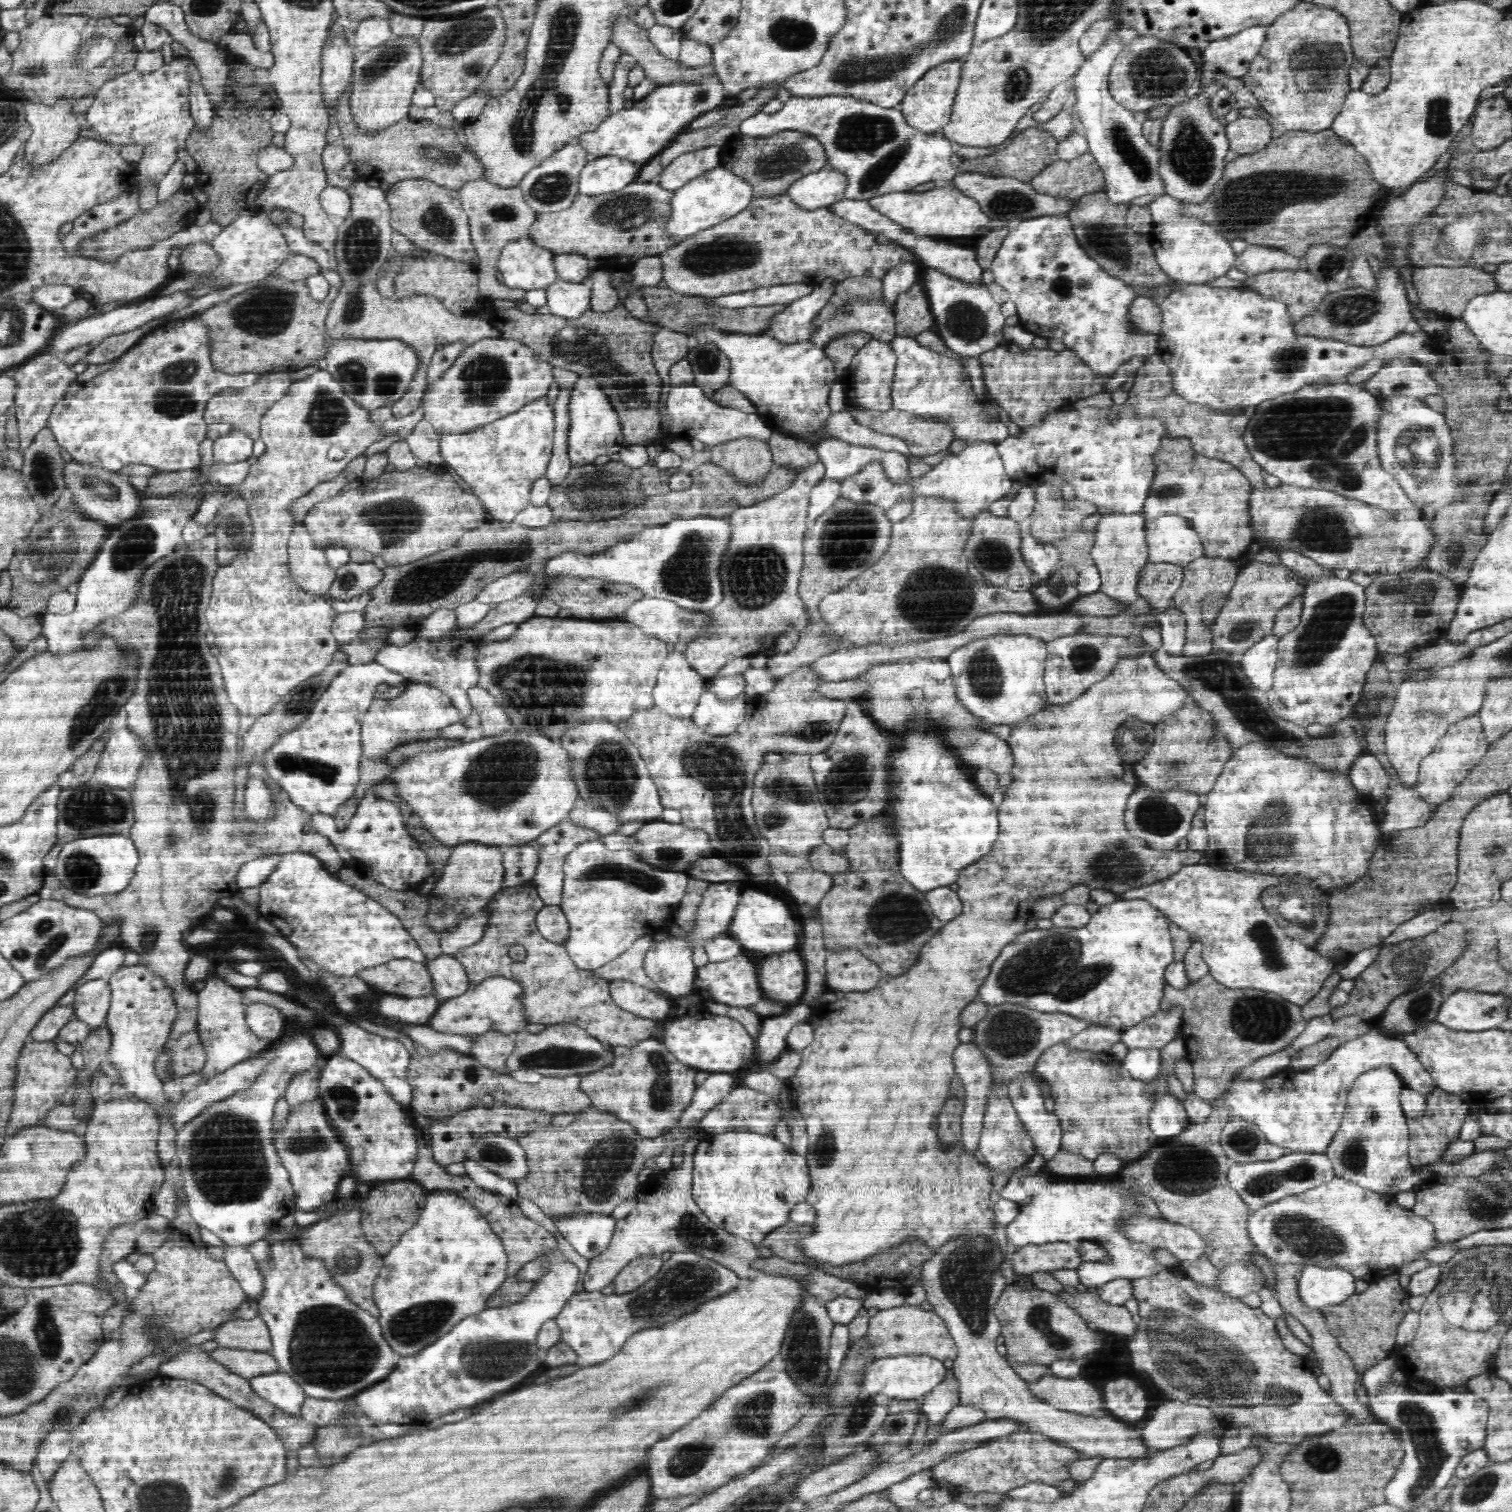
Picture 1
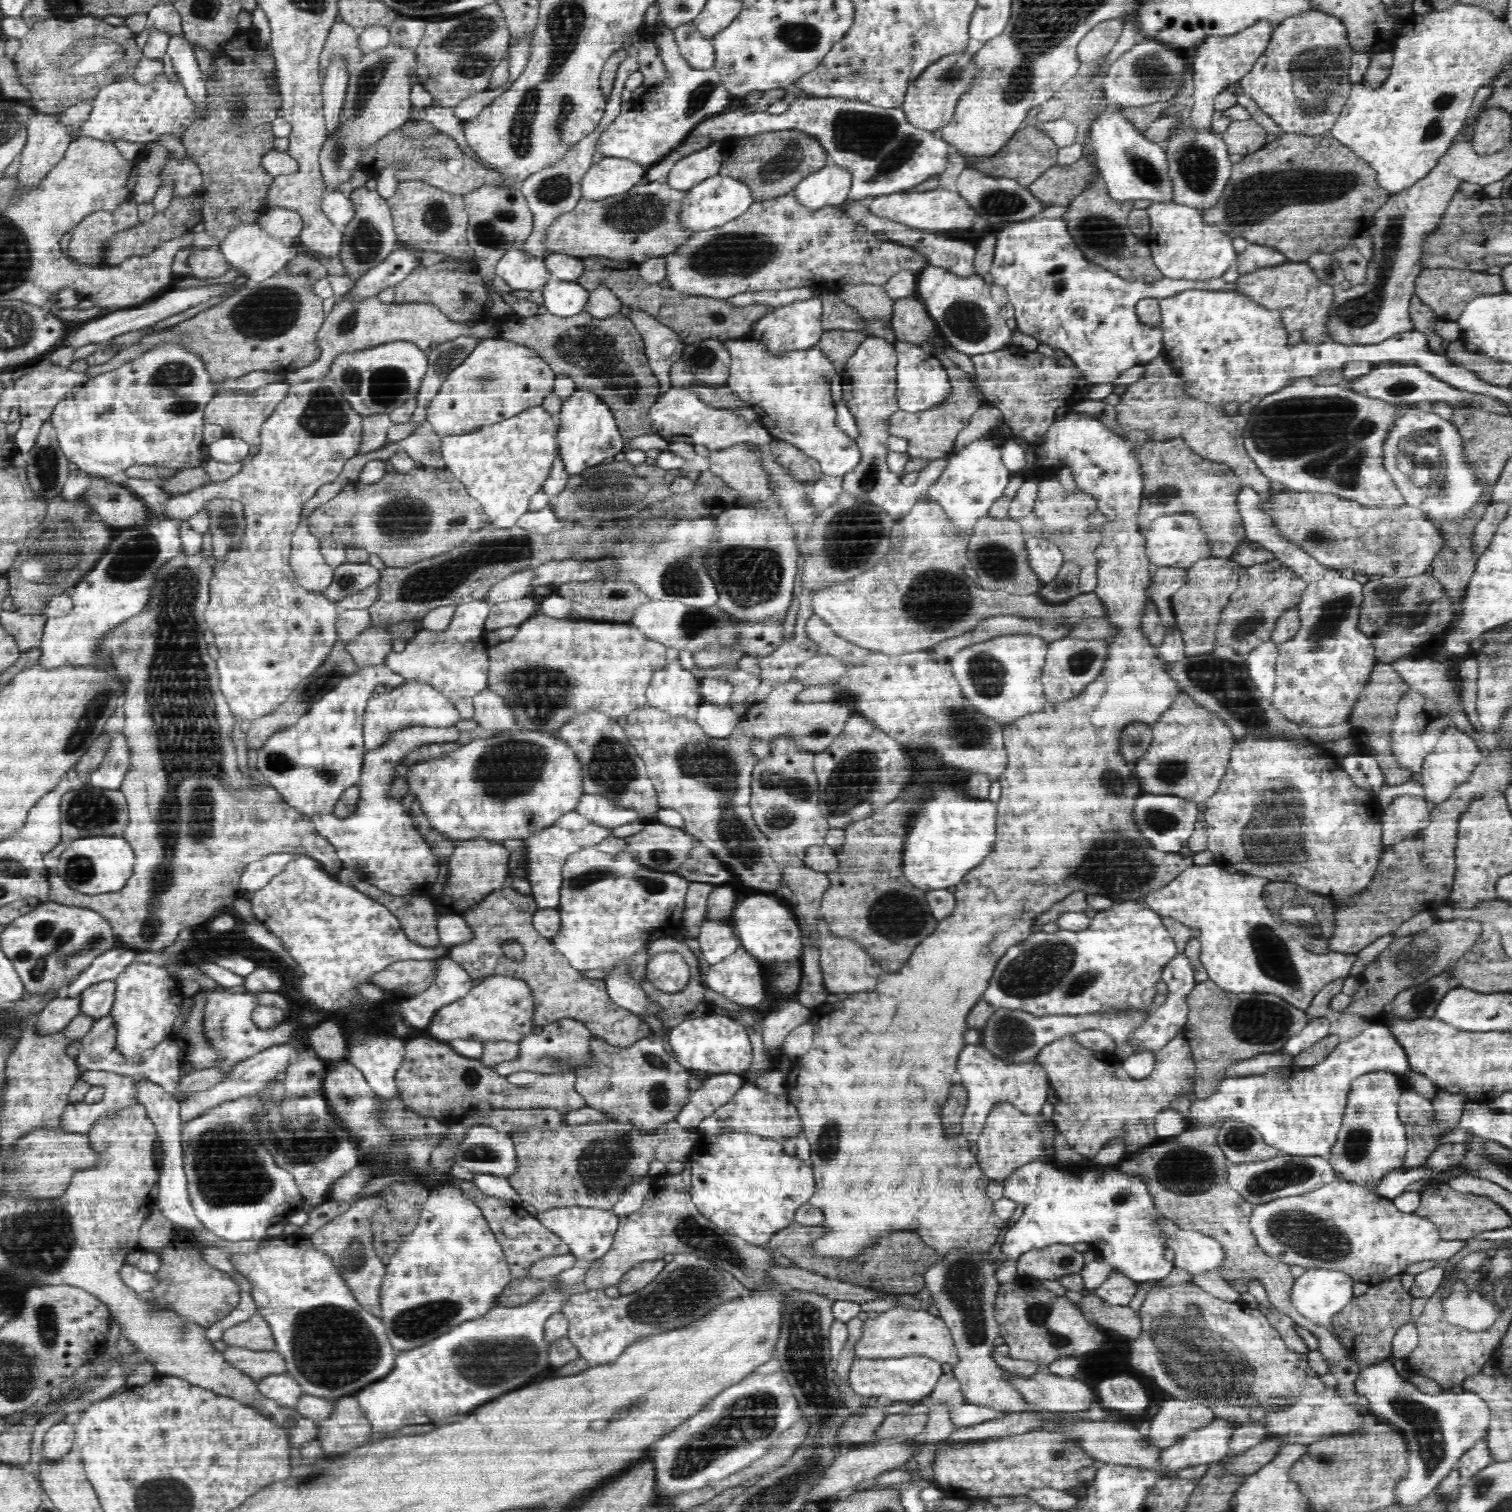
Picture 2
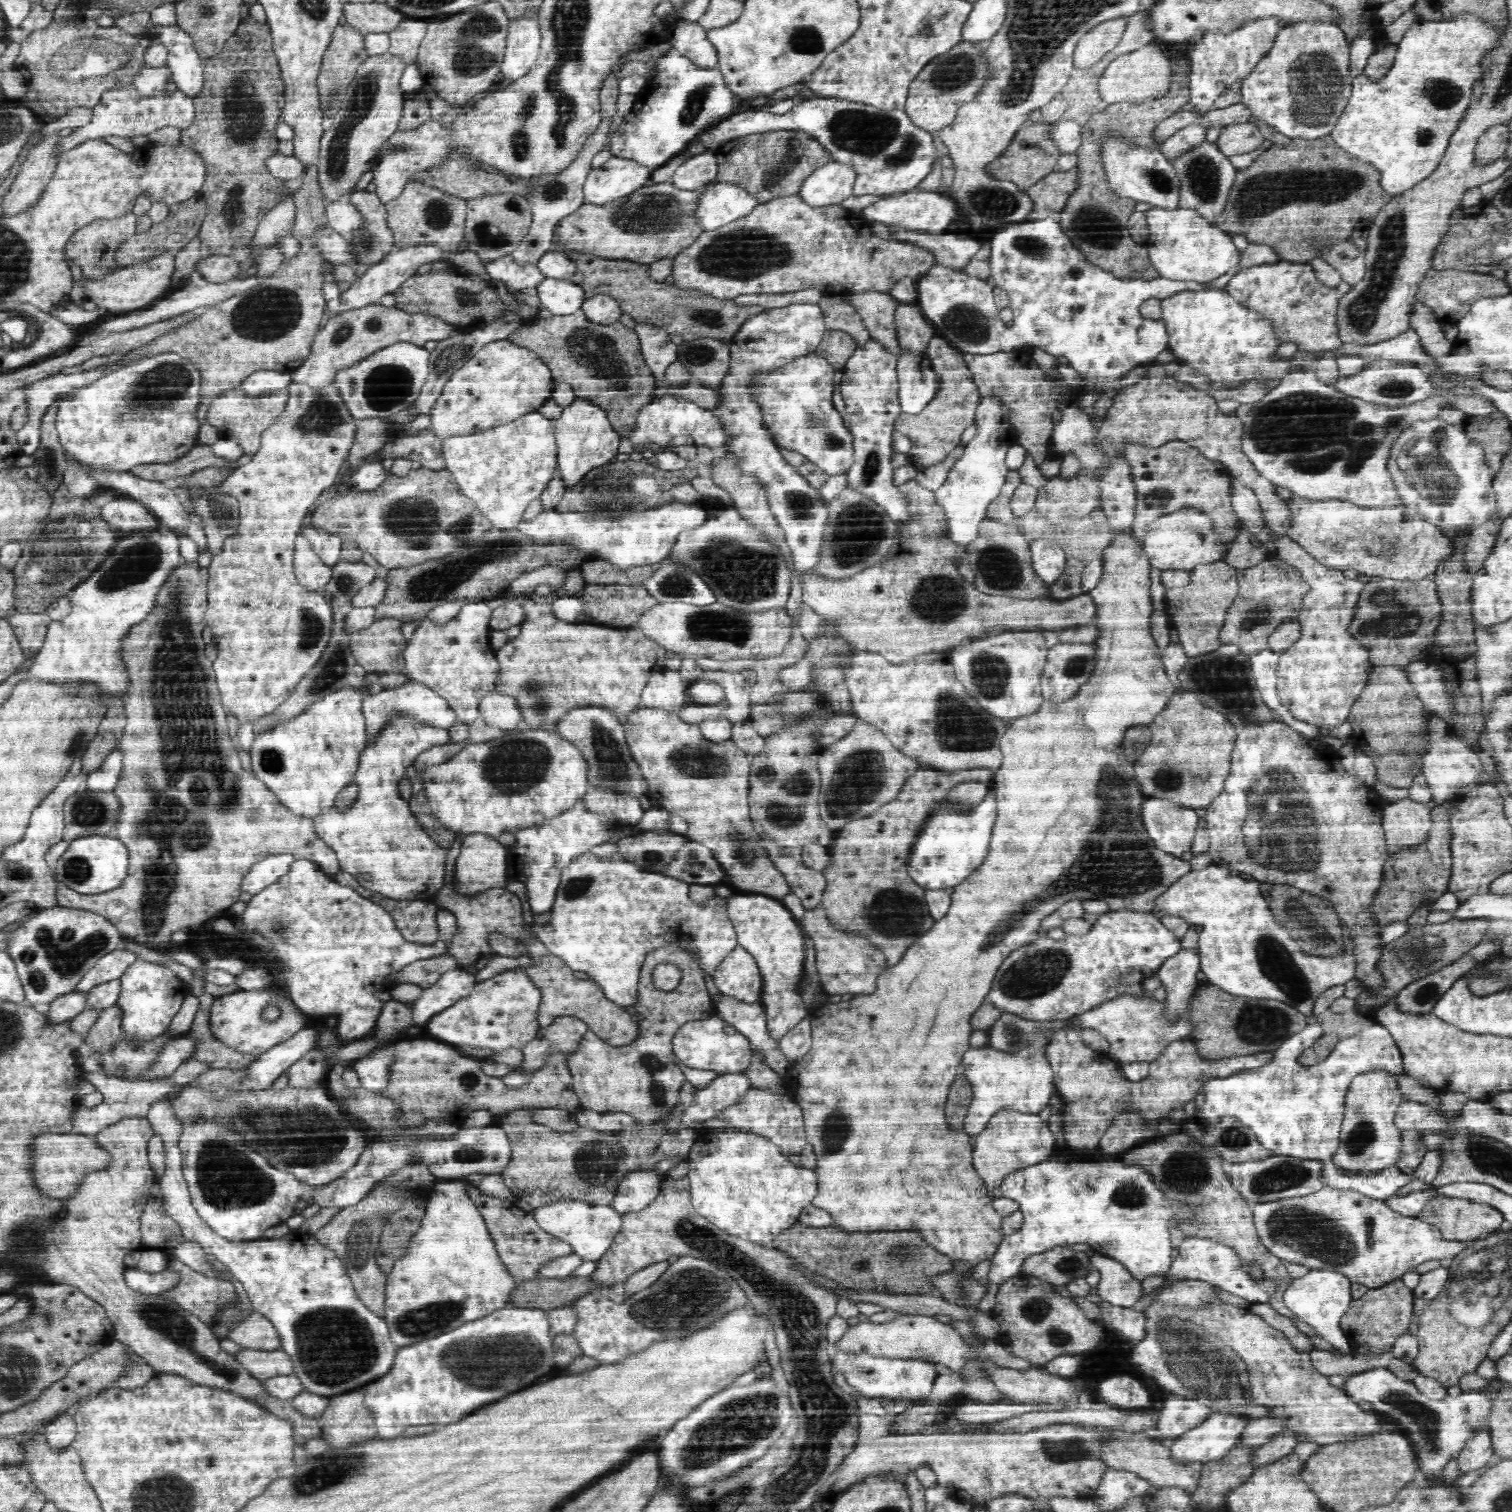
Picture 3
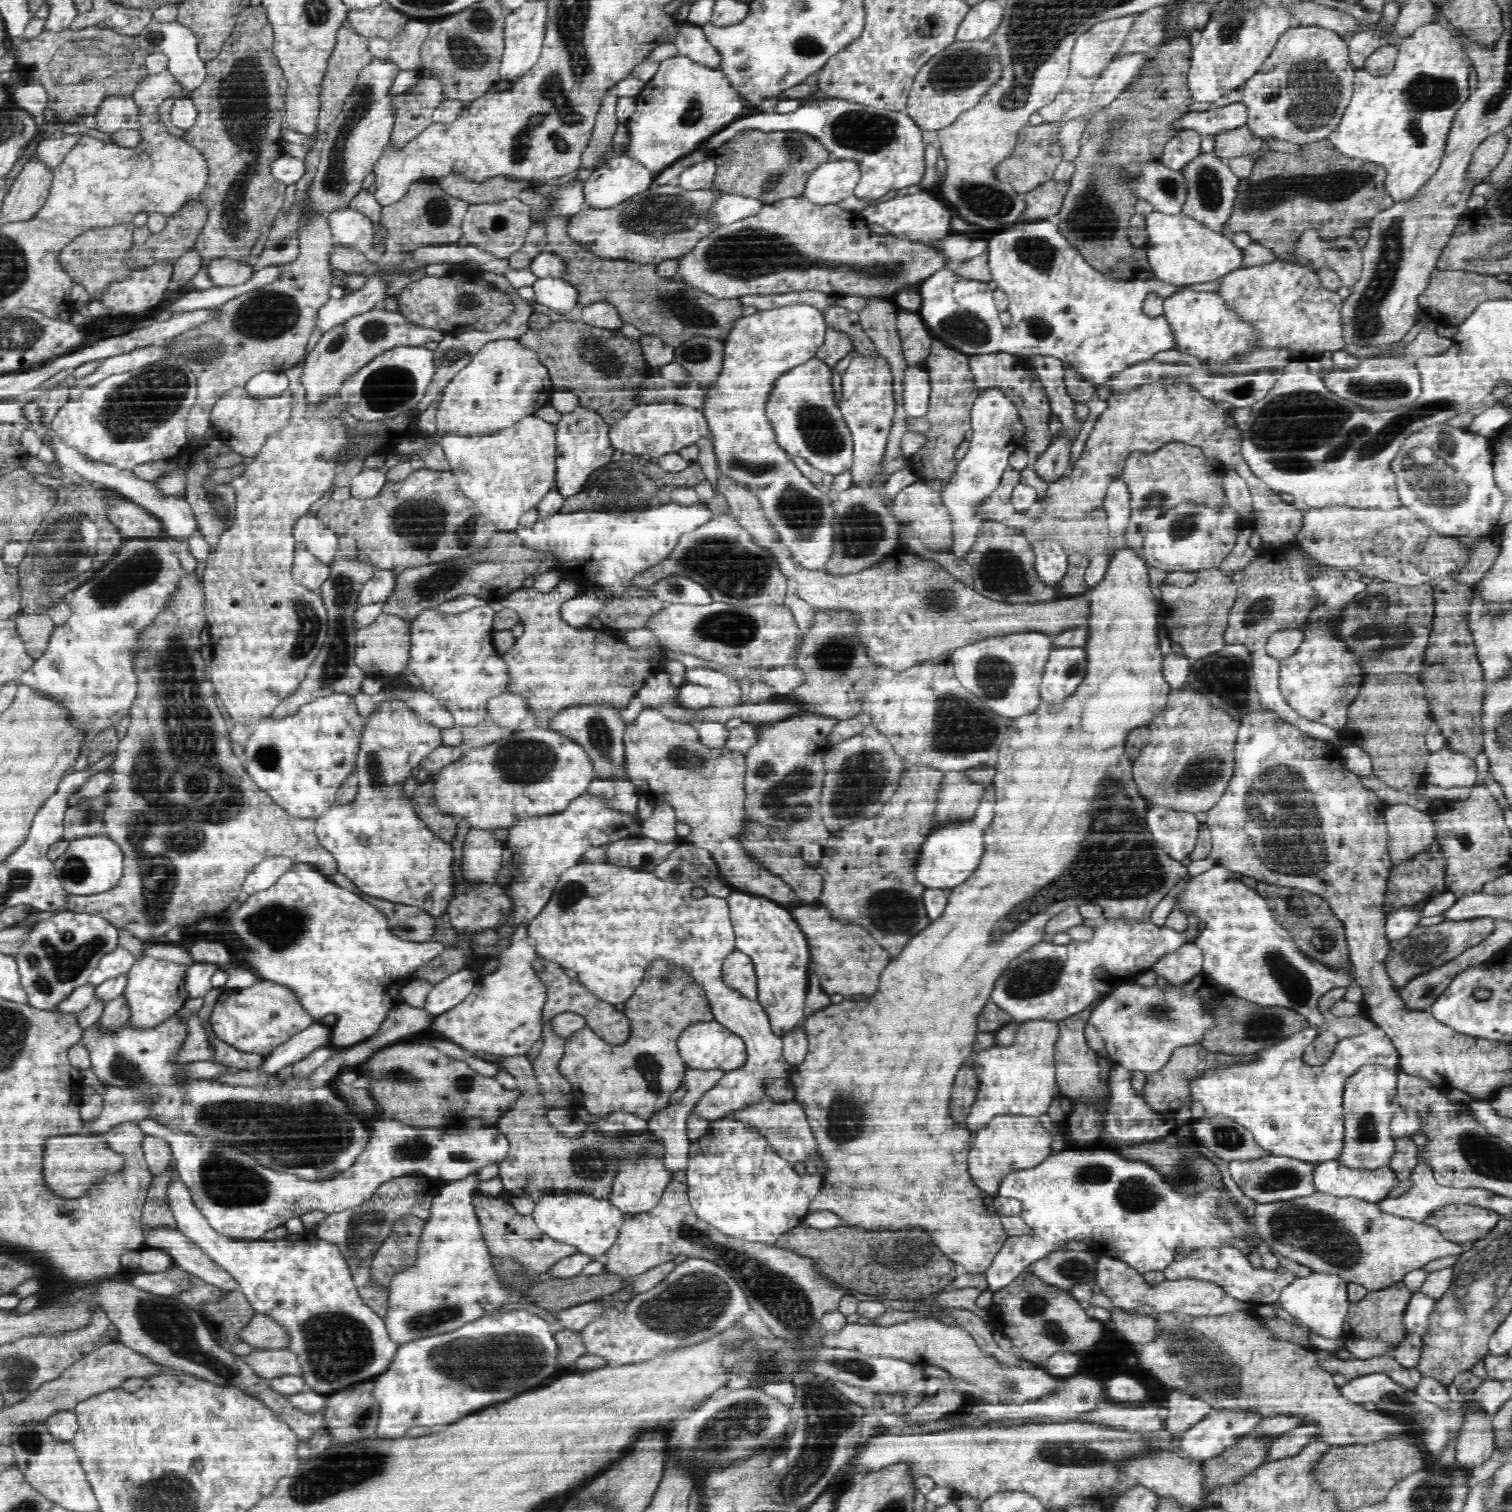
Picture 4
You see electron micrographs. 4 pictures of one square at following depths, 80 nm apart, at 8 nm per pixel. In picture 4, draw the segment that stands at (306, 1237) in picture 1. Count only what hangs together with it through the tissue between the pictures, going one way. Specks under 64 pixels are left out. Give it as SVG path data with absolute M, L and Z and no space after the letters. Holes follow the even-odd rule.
M420 1174L417 1177L409 1175L394 1178L384 1182L371 1200L364 1202L354 1208L347 1208L342 1212L332 1213L317 1226L316 1236L323 1241L332 1242L338 1247L342 1257L348 1263L350 1272L353 1276L360 1298L376 1314L385 1316L387 1313L387 1304L389 1303L389 1291L385 1289L380 1281L372 1279L371 1262L376 1251L382 1246L382 1243L390 1236L391 1226L402 1212L413 1213L420 1220L426 1221L430 1217L431 1202L438 1194L443 1185L449 1181L444 1179L430 1179L426 1175Z

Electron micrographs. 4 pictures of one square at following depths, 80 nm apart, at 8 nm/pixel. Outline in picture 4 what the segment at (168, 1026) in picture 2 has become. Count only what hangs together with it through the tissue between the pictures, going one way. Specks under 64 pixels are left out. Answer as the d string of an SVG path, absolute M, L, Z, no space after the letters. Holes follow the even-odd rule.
M151 957L140 958L131 966L127 972L128 985L123 995L130 1005L130 1028L133 1030L158 1028L165 1018L176 1014L184 1006L184 1002L189 999L185 982L188 968L188 965Z

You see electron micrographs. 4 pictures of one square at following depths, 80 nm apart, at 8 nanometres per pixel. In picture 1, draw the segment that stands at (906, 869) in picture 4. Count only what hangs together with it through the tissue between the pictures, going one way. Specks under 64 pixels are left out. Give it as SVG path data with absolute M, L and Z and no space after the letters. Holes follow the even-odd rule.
M886 815L873 816L870 820L862 821L852 828L847 830L850 837L850 842L846 845L846 858L849 860L850 868L848 871L833 874L833 887L826 893L819 904L819 920L823 927L823 943L827 952L842 952L842 951L858 951L866 959L874 961L881 968L882 972L890 974L890 976L898 976L904 974L908 968L912 968L913 964L918 961L918 956L921 955L922 948L925 947L930 939L934 938L943 928L942 922L933 914L933 910L926 900L925 893L914 888L903 876L899 867L899 842L894 836L894 831L890 831L890 823L886 823Z

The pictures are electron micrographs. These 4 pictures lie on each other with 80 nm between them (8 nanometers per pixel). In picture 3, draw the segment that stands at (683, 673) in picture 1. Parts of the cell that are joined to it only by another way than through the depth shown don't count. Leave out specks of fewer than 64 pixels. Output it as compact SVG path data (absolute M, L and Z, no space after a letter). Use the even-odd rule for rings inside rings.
M656 672L642 692L642 706L662 708L667 713L678 714L676 710L692 704L692 700L688 702L689 694L686 692L688 682L684 682L678 672Z

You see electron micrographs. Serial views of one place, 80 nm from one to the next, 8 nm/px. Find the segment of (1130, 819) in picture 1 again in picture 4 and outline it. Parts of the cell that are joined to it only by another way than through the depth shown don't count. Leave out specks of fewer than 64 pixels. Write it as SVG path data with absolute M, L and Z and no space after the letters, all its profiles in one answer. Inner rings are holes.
M1157 804L1148 810L1148 829L1158 846L1174 860L1184 860L1194 850L1200 824L1192 812Z

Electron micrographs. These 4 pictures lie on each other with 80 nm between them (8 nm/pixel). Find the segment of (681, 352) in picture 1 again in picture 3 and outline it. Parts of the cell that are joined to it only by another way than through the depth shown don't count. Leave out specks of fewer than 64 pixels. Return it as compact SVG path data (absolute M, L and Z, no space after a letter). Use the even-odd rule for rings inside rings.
M637 324L634 328L638 335L641 351L647 365L656 379L665 378L665 370L677 361L678 347L668 336L667 330L651 324Z

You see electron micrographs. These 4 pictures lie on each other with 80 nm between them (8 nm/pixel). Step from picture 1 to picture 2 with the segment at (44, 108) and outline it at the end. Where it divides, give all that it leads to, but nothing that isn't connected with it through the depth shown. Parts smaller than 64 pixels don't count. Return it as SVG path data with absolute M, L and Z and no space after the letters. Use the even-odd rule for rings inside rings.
M46 113L32 114L32 118L29 118L27 141L13 169L22 187L38 185L39 181L58 164L58 161L62 160L72 142L72 138L68 136L68 126L58 126L56 122L58 116L46 116Z

